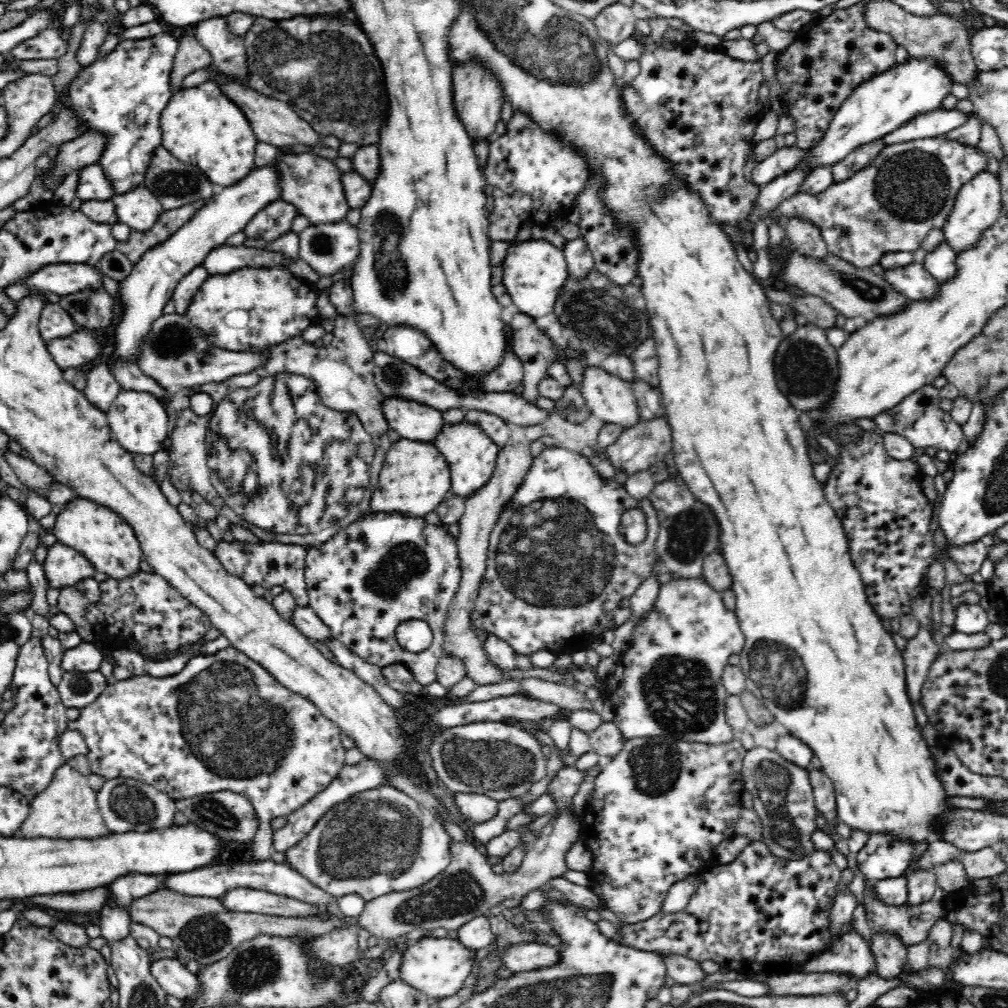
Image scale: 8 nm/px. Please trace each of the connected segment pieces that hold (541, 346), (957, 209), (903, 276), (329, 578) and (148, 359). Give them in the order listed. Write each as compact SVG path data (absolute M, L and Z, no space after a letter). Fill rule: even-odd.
M515 314L510 324L513 332L513 351L522 361L524 369L523 397L535 404L539 383L546 377L550 362L556 362L553 340L538 329L533 317Z
M988 169L976 174L972 180L958 191L952 212L944 223L943 231L945 242L954 249L956 254L974 247L980 240L982 232L992 226L998 217L1002 215L1002 203L1000 203L1001 187L999 177Z
M912 262L908 266L884 269L881 276L892 289L910 300L924 300L938 290L938 281L926 271L923 263Z
M374 512L359 518L328 542L307 548L304 580L309 597L308 607L330 628L332 637L343 642L358 657L380 668L392 664L403 665L420 685L426 687L436 679L435 670L444 655L448 612L460 587L462 571L455 539L445 526L430 524L424 518L386 512ZM410 620L424 620L432 630L432 645L422 652L403 650L396 638L398 626Z
M171 313L163 314L152 322L150 332L142 338L138 354L133 360L140 371L168 390L177 385L196 388L210 382L223 382L236 374L246 374L262 364L262 355L218 348L205 339L202 331L196 328L185 314Z

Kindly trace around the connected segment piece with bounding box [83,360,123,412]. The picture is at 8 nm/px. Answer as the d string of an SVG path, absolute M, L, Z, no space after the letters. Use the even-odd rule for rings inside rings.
M98 360L96 365L87 374L87 384L83 393L94 406L106 412L114 402L116 395L123 389L110 372L106 360Z

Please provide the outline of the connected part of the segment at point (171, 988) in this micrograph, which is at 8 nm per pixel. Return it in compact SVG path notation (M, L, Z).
M156 958L150 962L150 973L167 995L180 999L201 997L201 982L178 958Z

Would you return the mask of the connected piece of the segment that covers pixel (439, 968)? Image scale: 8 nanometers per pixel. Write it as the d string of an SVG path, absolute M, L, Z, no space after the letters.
M424 936L402 952L402 964L400 964L400 978L423 992L430 999L446 998L456 994L460 988L466 985L464 980L468 978L472 964L474 964L475 950L466 948L458 939L450 937L437 938Z

